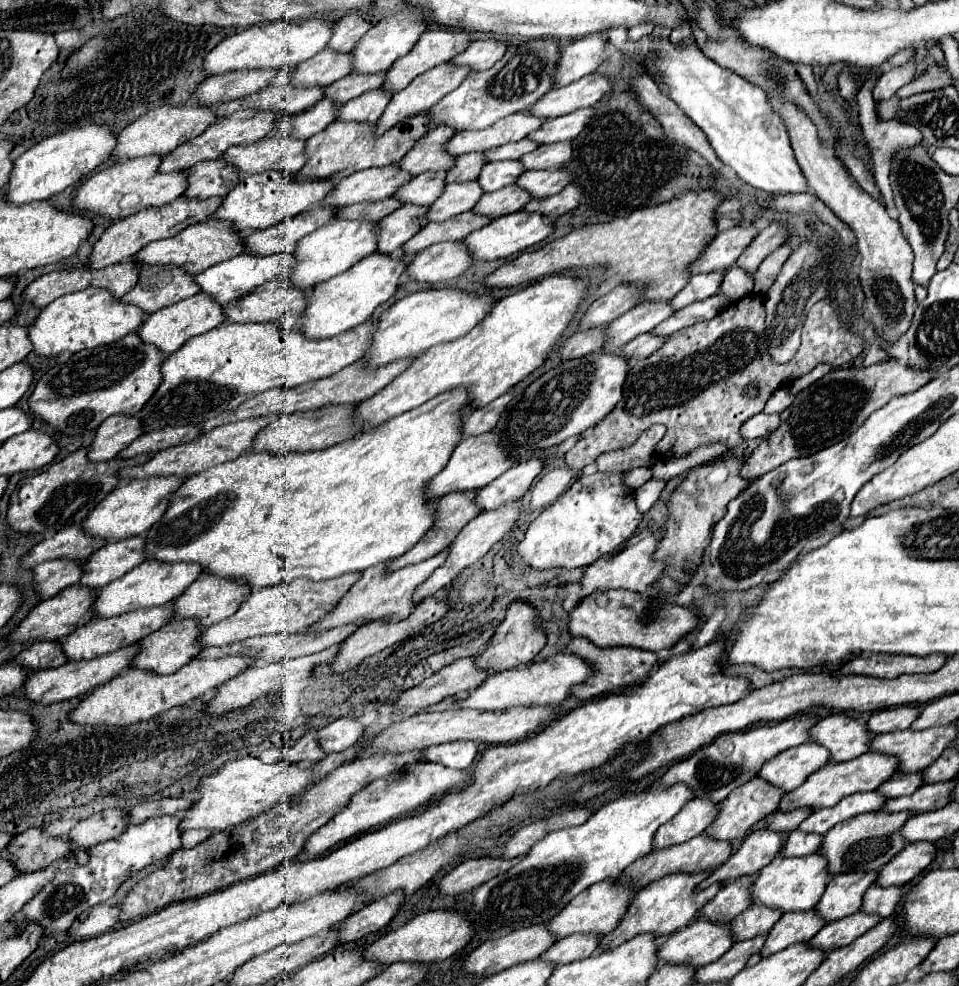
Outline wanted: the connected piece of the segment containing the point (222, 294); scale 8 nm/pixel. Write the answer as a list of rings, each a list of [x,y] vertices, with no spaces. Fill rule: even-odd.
[[[272,254],[272,256],[266,256],[266,258],[260,258],[256,260],[256,256],[234,256],[230,260],[224,260],[220,264],[214,264],[210,266],[208,270],[200,272],[198,276],[194,276],[194,282],[200,286],[200,292],[210,296],[216,304],[224,306],[228,300],[232,298],[238,298],[238,296],[244,296],[244,292],[250,292],[252,288],[280,276],[280,272],[288,272],[288,268],[292,266],[292,254]]]

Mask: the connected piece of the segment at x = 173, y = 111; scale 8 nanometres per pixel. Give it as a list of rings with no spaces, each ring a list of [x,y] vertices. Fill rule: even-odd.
[[[160,106],[154,108],[152,112],[140,116],[134,124],[128,124],[116,138],[116,146],[112,150],[112,160],[132,160],[132,158],[142,158],[142,156],[166,156],[172,150],[176,150],[180,144],[186,140],[196,138],[202,134],[212,122],[216,120],[216,110],[214,108],[188,108],[188,106],[178,106],[178,108],[168,108]]]

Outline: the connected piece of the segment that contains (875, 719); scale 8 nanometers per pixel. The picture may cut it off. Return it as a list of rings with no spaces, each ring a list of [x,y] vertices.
[[[898,706],[898,708],[888,708],[888,710],[878,710],[870,716],[868,720],[868,730],[872,734],[882,734],[882,732],[896,732],[896,730],[906,730],[910,724],[916,720],[918,710],[914,706]]]

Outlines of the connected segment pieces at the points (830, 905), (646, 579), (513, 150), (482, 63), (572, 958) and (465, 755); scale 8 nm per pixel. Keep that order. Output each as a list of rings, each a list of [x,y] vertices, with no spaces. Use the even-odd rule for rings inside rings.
[[[852,872],[852,874],[840,874],[834,876],[820,902],[814,906],[816,914],[824,920],[824,922],[836,922],[840,918],[846,918],[854,912],[860,910],[862,904],[862,896],[864,892],[874,884],[876,874],[868,872]]]
[[[640,530],[638,534],[632,536],[618,552],[614,552],[610,558],[600,558],[594,564],[590,564],[582,576],[582,596],[588,596],[596,590],[610,590],[610,588],[624,588],[624,590],[634,590],[634,592],[646,592],[648,584],[656,580],[656,576],[662,574],[666,560],[654,560],[654,552],[662,540],[664,532],[662,530]]]
[[[518,140],[518,142],[512,142],[512,144],[504,144],[500,148],[490,148],[488,152],[484,152],[484,158],[488,162],[494,162],[494,160],[518,160],[520,156],[536,150],[538,146],[532,144],[532,140]]]
[[[476,40],[472,42],[464,52],[454,56],[450,64],[454,66],[466,66],[472,72],[484,72],[492,68],[506,52],[506,44],[500,40]]]
[[[566,936],[566,938],[558,940],[556,944],[552,944],[540,956],[540,960],[556,964],[556,966],[576,962],[576,960],[592,956],[598,942],[600,942],[600,936]]]
[[[448,742],[448,744],[438,744],[426,748],[426,760],[428,762],[438,762],[448,768],[456,770],[466,770],[474,764],[478,754],[478,744],[476,742]]]

